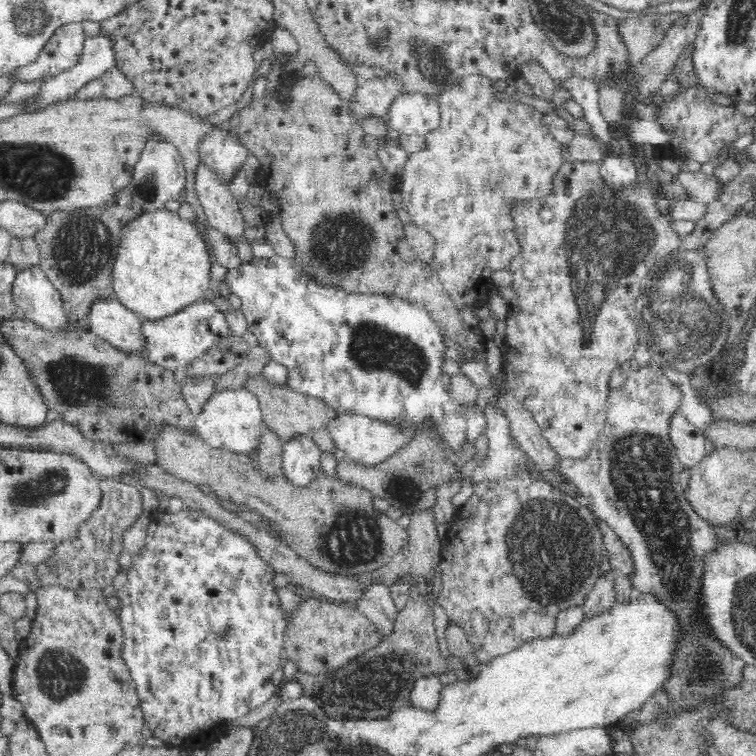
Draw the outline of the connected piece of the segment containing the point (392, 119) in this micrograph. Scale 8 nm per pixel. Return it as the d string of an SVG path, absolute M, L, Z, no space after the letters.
M407 89L390 103L386 119L397 134L425 135L438 126L439 106L431 94Z

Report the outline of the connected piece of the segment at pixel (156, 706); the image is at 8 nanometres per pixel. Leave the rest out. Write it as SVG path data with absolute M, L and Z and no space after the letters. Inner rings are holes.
M183 508L177 513L163 512L154 518L148 526L148 536L146 536L147 548L145 552L134 554L132 564L126 569L121 569L120 574L114 578L113 586L116 596L121 602L120 620L124 627L124 646L122 647L123 661L129 667L132 680L137 688L138 696L141 698L142 712L144 713L145 724L148 726L152 736L161 739L168 746L182 746L186 742L184 736L184 718L194 718L198 716L198 722L204 720L204 724L214 722L214 726L236 720L246 715L250 710L262 706L269 698L276 694L276 686L271 682L271 676L280 668L282 664L283 635L285 632L285 622L280 599L274 591L271 583L274 570L272 570L261 558L250 542L242 538L231 528L222 526L216 519L206 516L202 511L194 508Z

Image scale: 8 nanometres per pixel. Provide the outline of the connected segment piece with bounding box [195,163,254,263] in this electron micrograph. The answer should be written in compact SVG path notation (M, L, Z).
M200 163L198 168L196 168L195 188L197 198L202 205L204 216L206 216L209 226L228 238L234 248L236 248L237 255L244 263L252 261L254 259L252 247L250 242L248 242L248 237L244 236L245 220L243 214L235 206L234 198L227 184L222 182L210 167Z

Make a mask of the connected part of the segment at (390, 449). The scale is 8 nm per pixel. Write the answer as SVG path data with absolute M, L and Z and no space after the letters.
M339 413L338 418L328 422L332 440L338 442L336 446L343 450L346 459L361 462L364 465L380 464L400 452L416 438L417 429L417 424L408 419L376 419L350 413Z

